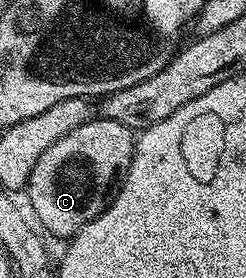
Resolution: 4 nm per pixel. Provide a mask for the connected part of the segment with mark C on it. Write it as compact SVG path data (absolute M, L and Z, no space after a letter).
M102 116L82 123L82 127L74 127L74 131L62 135L58 143L50 143L50 147L42 151L38 163L34 163L34 171L30 171L30 179L26 186L28 201L32 204L32 213L40 220L39 228L45 234L48 232L56 237L70 239L82 226L94 220L107 207L113 196L114 186L123 178L124 172L128 169L133 144L133 130Z

